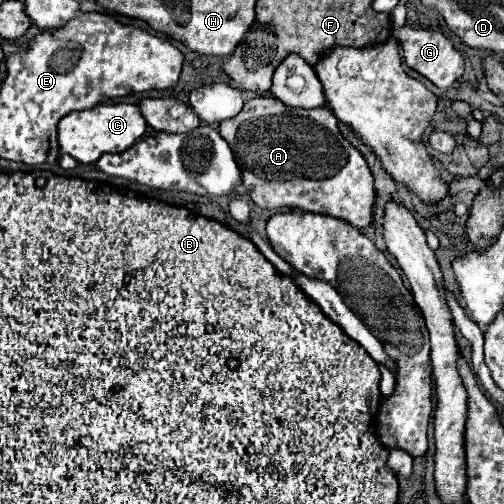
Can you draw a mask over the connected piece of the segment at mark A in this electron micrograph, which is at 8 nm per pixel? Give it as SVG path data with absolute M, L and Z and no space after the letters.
M255 96L245 102L243 110L233 120L223 120L219 124L219 134L229 142L241 170L241 184L249 190L251 200L259 208L289 208L331 214L345 218L355 228L367 228L373 222L373 176L361 152L351 146L339 132L337 118L329 108L289 108L271 96Z

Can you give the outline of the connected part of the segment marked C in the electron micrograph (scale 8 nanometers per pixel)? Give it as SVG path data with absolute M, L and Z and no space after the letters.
M99 104L91 110L71 112L59 122L59 148L81 164L95 164L107 152L123 152L131 148L143 134L147 122L135 104Z

